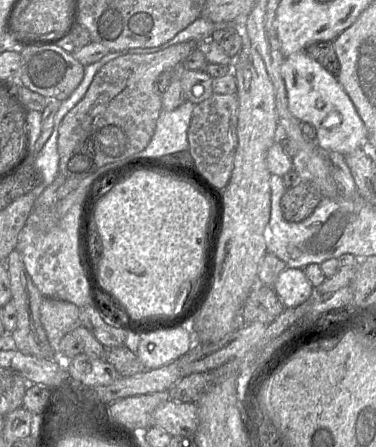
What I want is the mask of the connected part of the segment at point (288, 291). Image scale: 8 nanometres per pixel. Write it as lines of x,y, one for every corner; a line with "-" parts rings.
287,267
273,285
285,308
294,308
307,301
314,293
314,287
303,269

